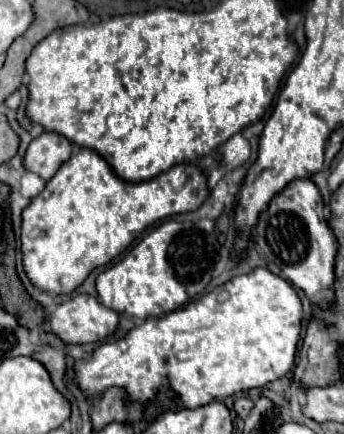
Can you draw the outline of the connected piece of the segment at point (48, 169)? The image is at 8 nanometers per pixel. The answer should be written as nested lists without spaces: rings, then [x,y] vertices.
[[[43,133],[31,141],[23,157],[23,167],[27,173],[35,173],[41,179],[51,179],[55,171],[69,159],[71,141],[57,133]]]

